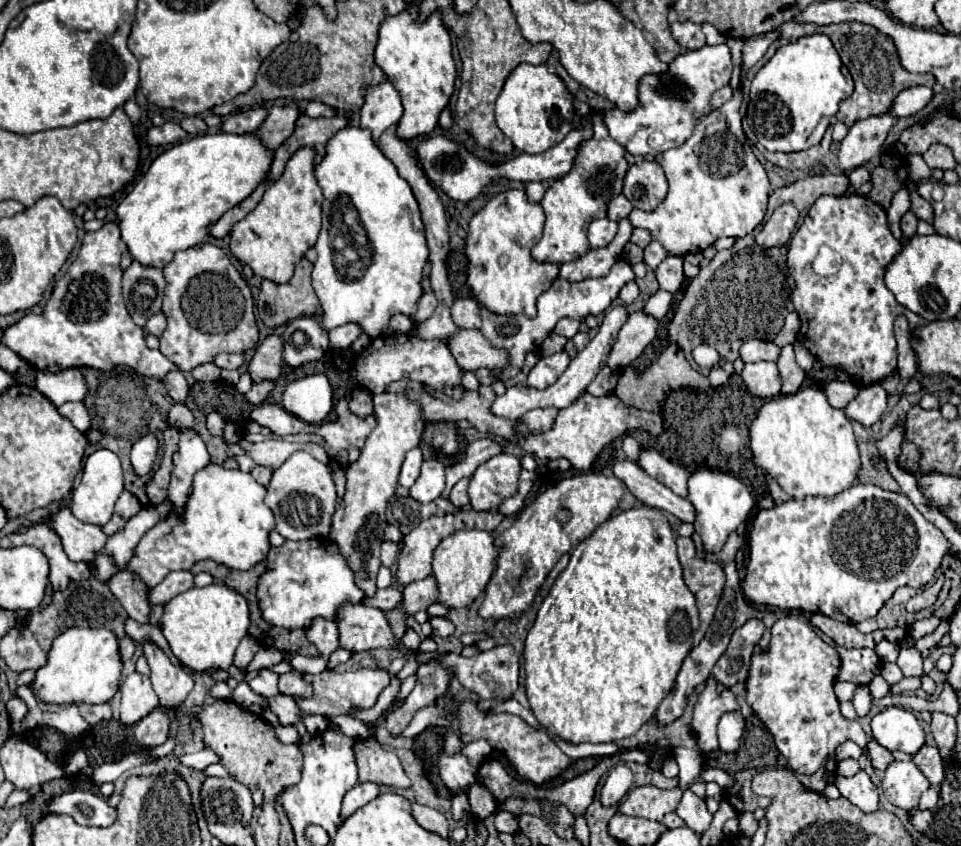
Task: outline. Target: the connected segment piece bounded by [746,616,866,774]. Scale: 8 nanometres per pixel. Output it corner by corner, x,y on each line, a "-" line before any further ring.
792,616
780,618
772,626
770,648
766,652
752,656
750,674
746,680
746,690
748,690
746,700
752,706
752,710
760,716
760,720
766,724
766,728
774,736
776,748
788,760
788,768
794,772
814,774
828,756
834,756
836,746
846,740
854,740
860,748
866,748
866,734
858,724
858,720
848,720
840,714
838,700
832,690
838,666
840,666
838,652
814,632
810,622

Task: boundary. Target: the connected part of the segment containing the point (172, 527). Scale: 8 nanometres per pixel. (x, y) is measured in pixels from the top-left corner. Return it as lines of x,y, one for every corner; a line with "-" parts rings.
208,464
196,472
184,512
172,514
168,520
148,530
134,548
128,568
150,588
160,584
168,572
190,570
194,562
208,558
228,568
250,570
254,564
264,562
270,550
268,532
274,528
274,516
264,504
264,496
266,488
250,474

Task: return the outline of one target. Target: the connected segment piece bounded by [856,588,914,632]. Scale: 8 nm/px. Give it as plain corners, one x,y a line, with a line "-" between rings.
898,588
892,596
892,600
888,600
888,604
884,604
884,608
874,616
868,618
864,622
858,622
856,628
860,632
874,632
878,628
894,628
894,626
908,626
906,620
906,602
914,596
912,588

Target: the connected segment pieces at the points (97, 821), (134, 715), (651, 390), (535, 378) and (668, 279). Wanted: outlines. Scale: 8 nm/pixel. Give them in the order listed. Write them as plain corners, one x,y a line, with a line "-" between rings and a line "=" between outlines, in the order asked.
74,790
56,796
50,802
48,810
58,814
70,814
78,824
98,826
98,828
112,826
118,818
118,810
112,808
108,800
84,790
=
130,674
120,686
122,704
120,704
120,722
136,724
144,716
148,716
158,706
158,696
152,688
150,676
=
670,344
658,356
658,360
652,362
650,366
646,366
642,372
638,372
632,366
624,368
624,372
618,378
614,394
620,396
620,400
624,400
624,404
628,404
628,406
636,406
636,408
648,410
648,412
658,412
660,410
660,402
666,398
666,394
670,390
678,390
682,386
690,386
694,390
702,390
702,388
708,388
710,382
708,382
708,376
700,374
696,368
690,366
690,362
686,360
684,350
678,344
=
566,350
556,352
556,354
552,354
552,356
542,356
542,358
538,360
538,364
536,364
536,366
530,370
530,374
528,374
528,386
538,388
538,390
548,388
548,386
554,384
556,378
560,378
560,374
568,368
570,360
572,360
572,358
568,356
=
668,256
658,268
656,268
656,280
662,290
666,292
678,292
684,284
684,272
682,272
682,258

